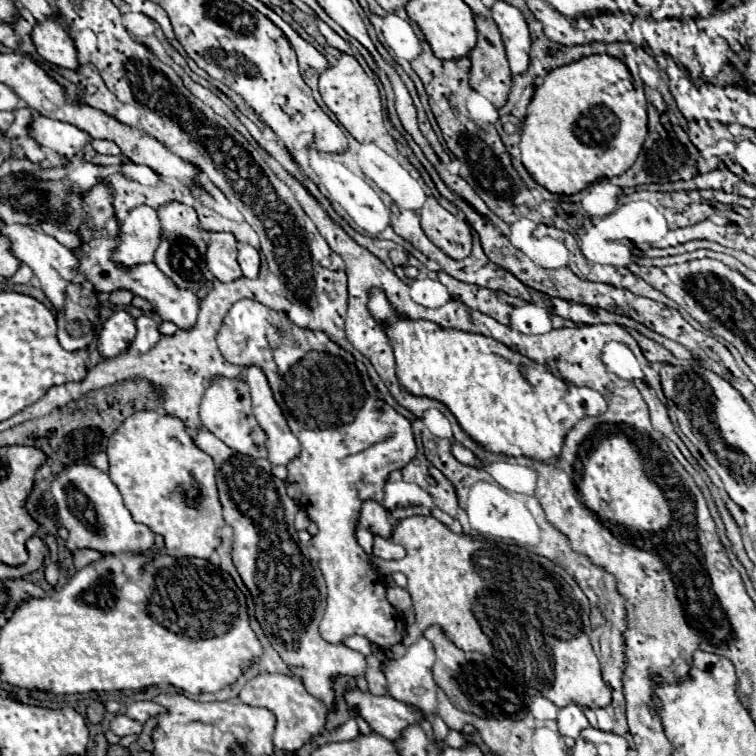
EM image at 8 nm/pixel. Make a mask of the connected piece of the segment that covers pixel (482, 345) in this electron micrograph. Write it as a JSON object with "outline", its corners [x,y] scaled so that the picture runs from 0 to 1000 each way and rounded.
{"outline":[[[492,381],[487,386],[487,410],[508,431],[508,439],[519,455],[524,471],[524,497],[540,521],[563,524],[587,534],[608,566],[640,595],[651,601],[667,603],[696,603],[717,614],[735,614],[741,606],[741,595],[746,579],[757,563],[775,550],[794,550],[802,545],[802,529],[794,519],[759,511],[738,497],[733,497],[720,481],[712,481],[688,466],[656,452],[653,447],[643,447],[638,442],[619,442],[611,437],[590,437],[569,423],[542,423],[524,413],[524,407],[513,399],[511,389],[503,381]]]}

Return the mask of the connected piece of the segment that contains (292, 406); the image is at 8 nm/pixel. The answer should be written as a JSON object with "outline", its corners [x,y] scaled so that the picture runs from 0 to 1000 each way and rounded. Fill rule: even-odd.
{"outline":[[[315,397],[302,410],[286,452],[302,479],[315,484],[339,481],[352,492],[362,526],[370,534],[384,569],[399,587],[397,601],[381,614],[378,646],[381,656],[394,661],[410,688],[421,696],[421,706],[407,717],[407,730],[426,754],[434,775],[434,802],[423,823],[423,841],[431,849],[450,852],[460,841],[476,839],[505,860],[519,857],[521,852],[532,849],[537,820],[511,794],[508,762],[492,749],[489,735],[471,717],[468,698],[474,696],[479,664],[489,659],[505,664],[505,648],[513,627],[534,619],[548,606],[550,585],[542,558],[500,524],[500,516],[489,505],[481,481],[471,479],[463,466],[439,452],[429,439],[397,434],[378,415],[370,415],[339,397]]]}

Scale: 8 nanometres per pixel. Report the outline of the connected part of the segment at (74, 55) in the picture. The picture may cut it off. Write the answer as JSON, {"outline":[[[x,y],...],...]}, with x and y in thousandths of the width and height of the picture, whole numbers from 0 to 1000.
{"outline":[[[63,24],[58,29],[50,29],[42,40],[42,53],[48,61],[48,69],[66,85],[74,85],[79,90],[103,93],[103,69],[90,48],[90,42],[82,37],[79,29],[71,24]]]}

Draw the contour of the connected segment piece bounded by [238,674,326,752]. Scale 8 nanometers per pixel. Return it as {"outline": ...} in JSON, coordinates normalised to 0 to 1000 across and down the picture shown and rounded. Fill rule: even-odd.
{"outline":[[[341,892],[315,918],[317,929],[328,934],[349,934],[365,947],[365,968],[362,968],[362,987],[378,995],[397,992],[405,981],[426,968],[431,960],[431,934],[405,915],[399,899],[394,894],[376,894],[376,892]]]}

